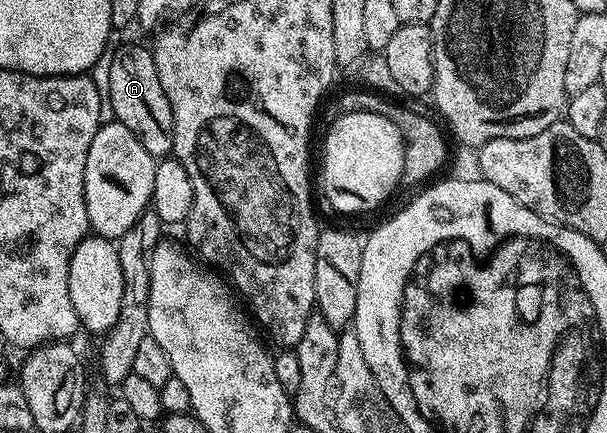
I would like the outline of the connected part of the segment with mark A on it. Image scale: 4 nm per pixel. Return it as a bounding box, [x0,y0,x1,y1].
[110,44,173,158]

